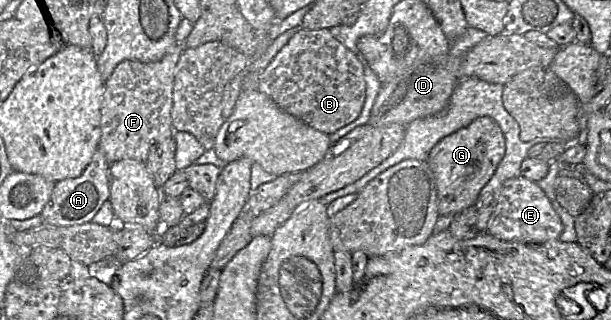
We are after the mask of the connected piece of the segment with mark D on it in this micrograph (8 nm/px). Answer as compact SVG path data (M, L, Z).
M501 33L487 36L460 56L447 54L434 57L422 64L413 65L396 78L381 84L367 123L379 127L392 123L406 126L415 119L441 112L447 106L457 84L464 78L475 77L504 85L513 76L528 68L549 68L557 51L558 48L540 46L520 34Z

